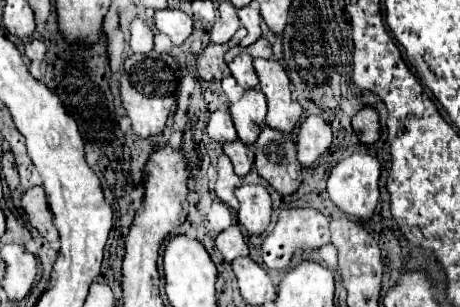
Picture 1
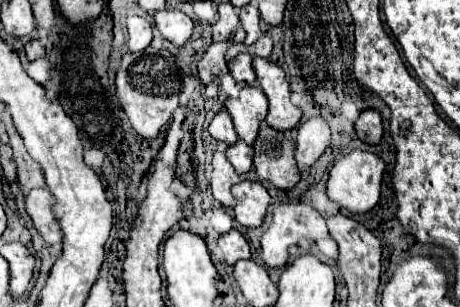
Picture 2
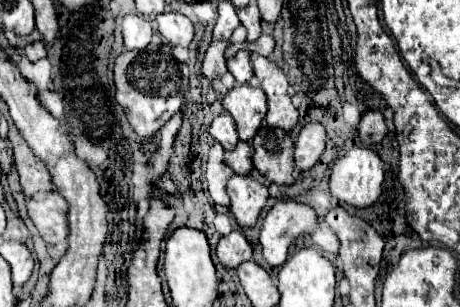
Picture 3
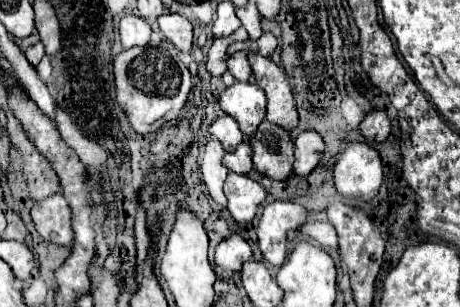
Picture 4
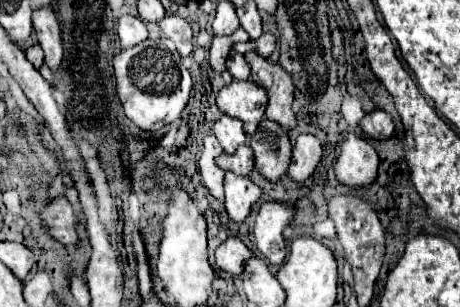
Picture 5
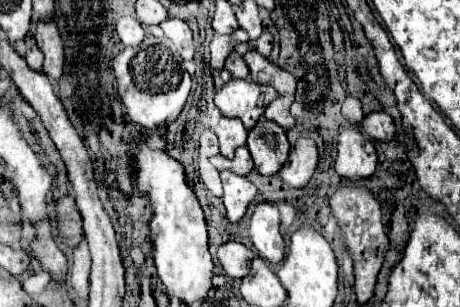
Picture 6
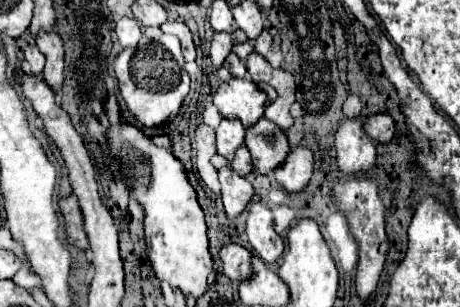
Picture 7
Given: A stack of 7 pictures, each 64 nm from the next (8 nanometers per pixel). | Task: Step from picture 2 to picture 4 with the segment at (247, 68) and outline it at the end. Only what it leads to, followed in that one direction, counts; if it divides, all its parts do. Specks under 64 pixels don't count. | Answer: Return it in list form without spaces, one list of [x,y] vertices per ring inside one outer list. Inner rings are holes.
[[[236,52],[234,56],[230,56],[228,58],[228,72],[238,82],[248,82],[252,76],[252,68],[248,64],[248,52]]]

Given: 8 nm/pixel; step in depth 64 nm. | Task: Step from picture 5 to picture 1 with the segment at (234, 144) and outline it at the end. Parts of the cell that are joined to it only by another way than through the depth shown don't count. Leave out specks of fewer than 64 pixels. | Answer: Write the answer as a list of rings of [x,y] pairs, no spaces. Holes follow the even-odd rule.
[[[228,110],[212,112],[206,130],[208,130],[208,136],[216,142],[234,142],[238,138],[236,128],[232,124],[232,116]]]

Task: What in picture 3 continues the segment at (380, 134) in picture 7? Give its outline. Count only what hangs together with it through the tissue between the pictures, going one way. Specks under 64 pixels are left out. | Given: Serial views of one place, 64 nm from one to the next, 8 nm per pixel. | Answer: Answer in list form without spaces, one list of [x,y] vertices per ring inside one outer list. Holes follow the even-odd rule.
[[[378,110],[364,112],[356,130],[358,130],[358,136],[364,144],[378,144],[378,142],[382,142],[382,138],[388,132],[384,116]]]

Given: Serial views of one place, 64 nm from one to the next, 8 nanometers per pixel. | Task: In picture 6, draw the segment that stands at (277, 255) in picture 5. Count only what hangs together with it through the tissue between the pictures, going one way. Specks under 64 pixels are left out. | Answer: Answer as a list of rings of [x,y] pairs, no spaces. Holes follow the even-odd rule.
[[[260,202],[250,220],[250,240],[258,256],[270,264],[284,258],[284,238],[280,234],[280,210],[270,202]]]

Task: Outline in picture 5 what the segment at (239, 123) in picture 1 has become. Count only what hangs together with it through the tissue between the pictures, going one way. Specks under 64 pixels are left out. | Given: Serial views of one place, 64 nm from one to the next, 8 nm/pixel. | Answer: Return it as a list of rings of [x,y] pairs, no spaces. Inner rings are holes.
[[[234,80],[232,84],[224,86],[218,92],[216,102],[224,114],[242,120],[246,134],[252,134],[252,132],[256,132],[260,120],[264,118],[268,96],[262,86],[258,86],[250,80],[246,80],[246,82]]]

